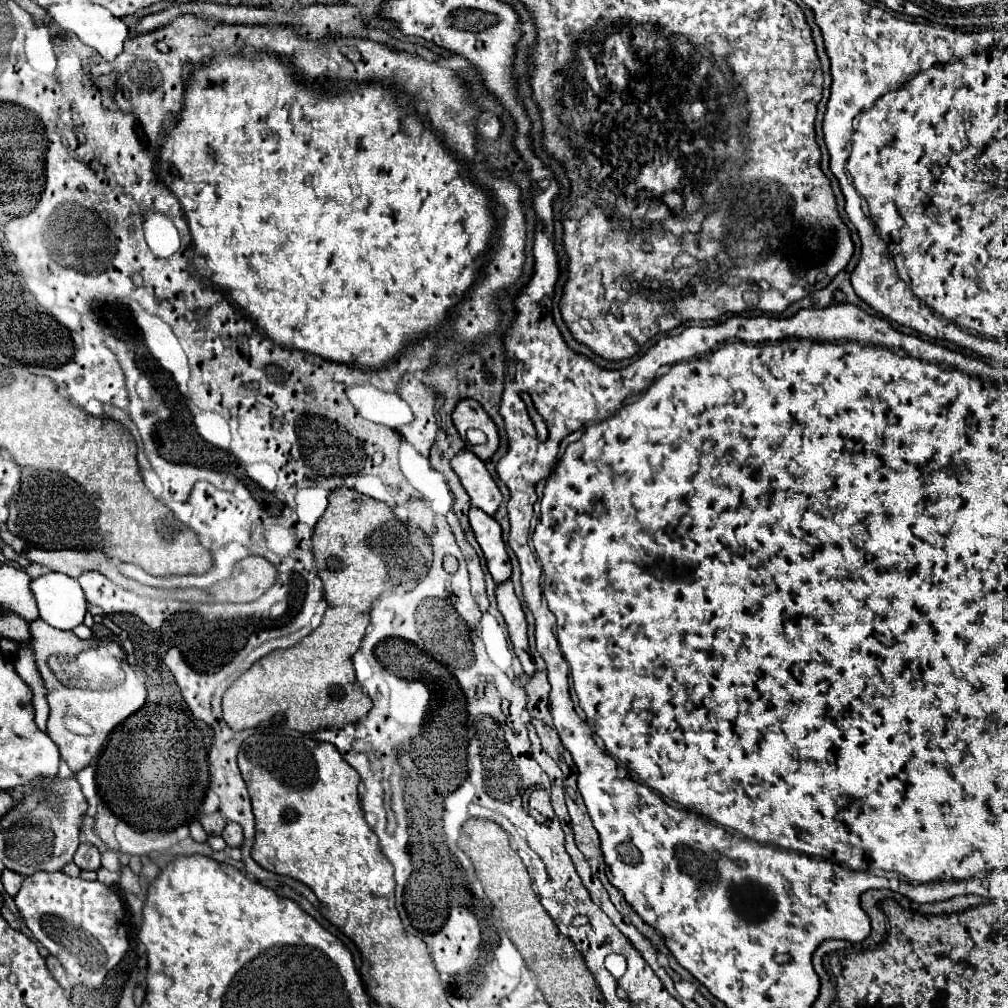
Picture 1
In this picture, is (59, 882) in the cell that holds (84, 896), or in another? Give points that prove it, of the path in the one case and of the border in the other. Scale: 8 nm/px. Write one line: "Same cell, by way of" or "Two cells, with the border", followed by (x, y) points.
Same cell, by way of (87, 896), (91, 888), (82, 884), (78, 890), (65, 890)

